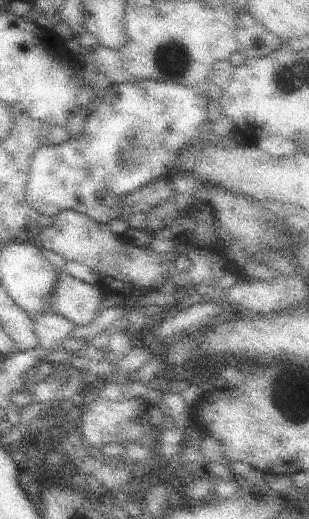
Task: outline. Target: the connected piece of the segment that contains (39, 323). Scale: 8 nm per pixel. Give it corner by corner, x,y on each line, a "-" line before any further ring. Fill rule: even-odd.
51,310
39,316
31,316
31,320
33,320
35,334
39,338
39,344
49,349
62,348
76,325
72,320
59,313
55,314

